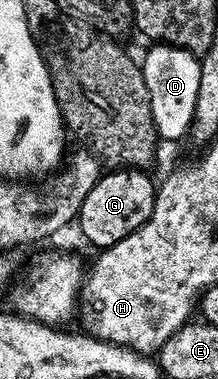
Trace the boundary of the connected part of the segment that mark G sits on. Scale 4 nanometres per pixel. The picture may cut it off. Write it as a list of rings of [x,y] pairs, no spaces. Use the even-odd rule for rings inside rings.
[[[121,168],[108,170],[101,175],[99,182],[86,194],[80,207],[78,225],[80,232],[96,247],[103,250],[114,246],[134,230],[138,230],[150,218],[156,201],[157,185],[152,184],[147,171],[139,168]]]

